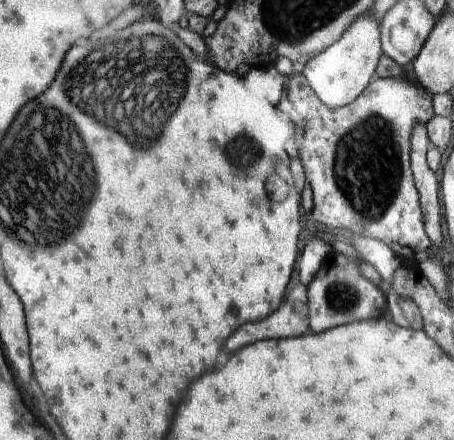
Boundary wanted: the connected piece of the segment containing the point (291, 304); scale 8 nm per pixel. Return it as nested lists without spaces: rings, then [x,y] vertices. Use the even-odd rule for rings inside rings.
[[[296,285],[288,294],[286,302],[281,305],[268,318],[260,322],[248,322],[240,326],[226,342],[226,352],[238,352],[242,346],[248,346],[258,340],[285,339],[302,336],[310,332],[309,328],[309,302],[307,286]]]

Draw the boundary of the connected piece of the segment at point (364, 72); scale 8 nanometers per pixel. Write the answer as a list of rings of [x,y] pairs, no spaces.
[[[371,12],[362,13],[346,27],[334,44],[306,63],[303,75],[320,102],[333,109],[352,102],[370,84],[382,55],[379,20]]]

